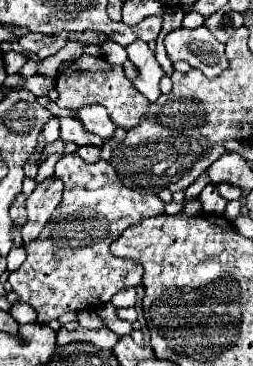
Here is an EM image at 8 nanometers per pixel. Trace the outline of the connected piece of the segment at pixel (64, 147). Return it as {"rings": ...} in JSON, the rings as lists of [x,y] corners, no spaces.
{"rings":[[[57,139],[55,143],[49,143],[45,145],[43,153],[41,153],[41,159],[37,159],[37,165],[43,165],[51,155],[63,155],[63,153],[75,153],[79,147],[75,143],[67,143],[67,141],[61,141]]]}

